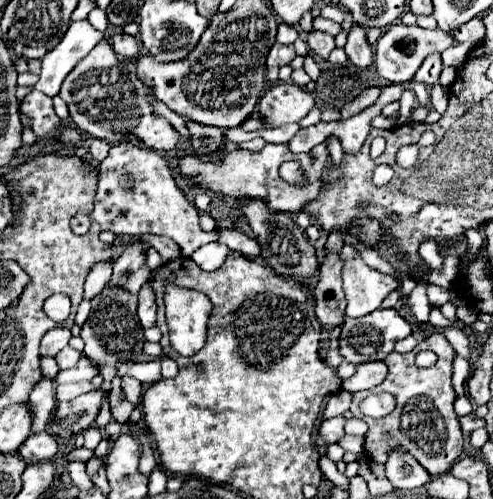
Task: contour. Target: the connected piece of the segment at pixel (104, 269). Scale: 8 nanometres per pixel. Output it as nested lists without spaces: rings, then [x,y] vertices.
[[[111,262],[95,264],[93,270],[89,272],[87,280],[85,280],[83,298],[85,298],[85,300],[93,300],[97,294],[101,294],[101,290],[107,286],[109,278],[111,278]]]

